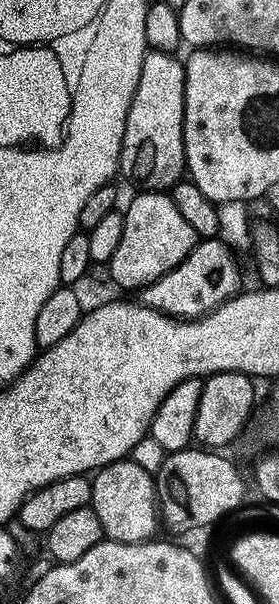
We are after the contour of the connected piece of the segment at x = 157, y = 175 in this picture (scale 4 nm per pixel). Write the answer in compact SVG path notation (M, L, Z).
M147 51L141 63L141 75L125 119L125 135L119 152L120 174L124 173L143 191L171 191L184 180L187 168L183 142L185 111L184 62L175 53Z

